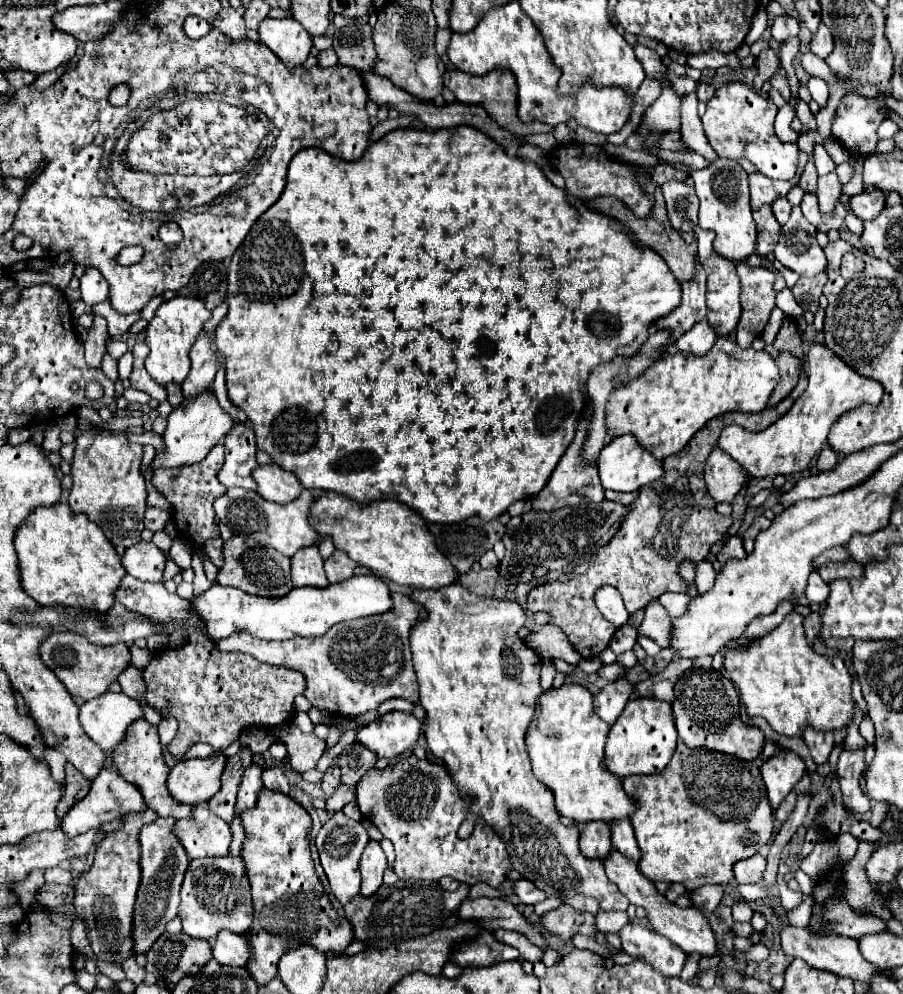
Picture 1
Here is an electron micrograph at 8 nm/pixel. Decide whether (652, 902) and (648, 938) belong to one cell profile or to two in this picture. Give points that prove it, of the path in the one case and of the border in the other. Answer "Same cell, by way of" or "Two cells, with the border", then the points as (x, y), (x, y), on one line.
Two cells, with the border (646, 922), (649, 928), (672, 940), (672, 943), (675, 943), (682, 951), (687, 952), (688, 955)

